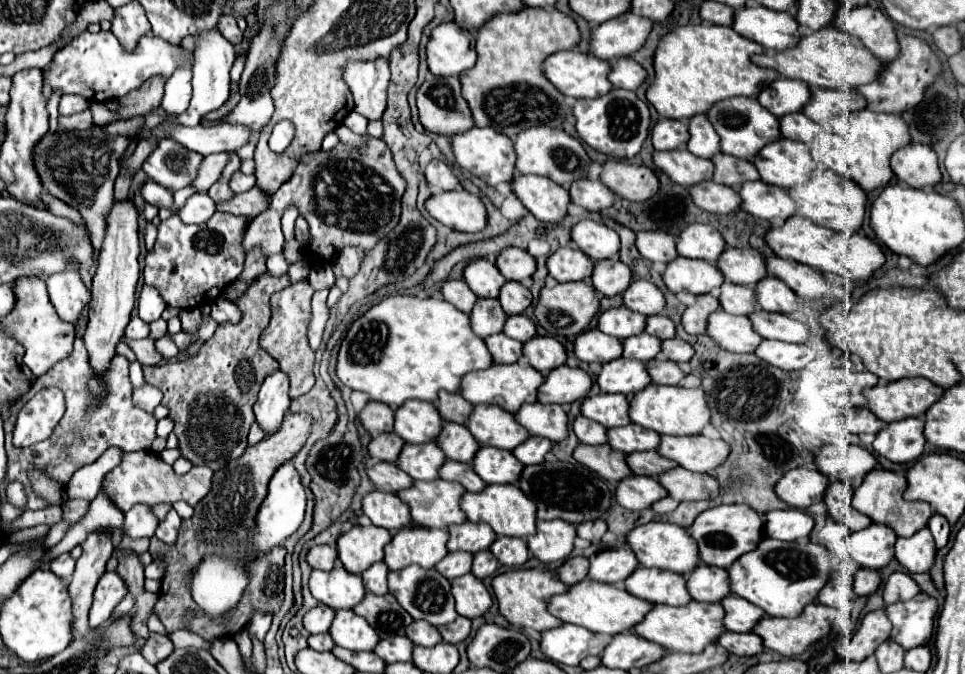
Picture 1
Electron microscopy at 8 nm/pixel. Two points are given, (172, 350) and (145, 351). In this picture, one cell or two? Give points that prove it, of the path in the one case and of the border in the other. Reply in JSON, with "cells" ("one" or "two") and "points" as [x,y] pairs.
{"cells":"two","points":[[154,341],[155,348],[157,349],[157,352],[159,352],[159,354],[162,356],[163,360]]}

